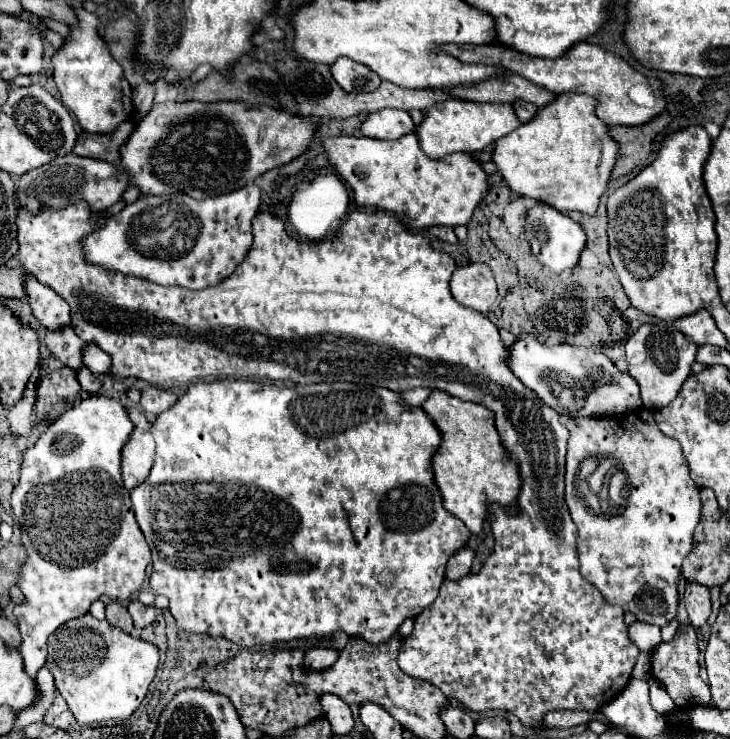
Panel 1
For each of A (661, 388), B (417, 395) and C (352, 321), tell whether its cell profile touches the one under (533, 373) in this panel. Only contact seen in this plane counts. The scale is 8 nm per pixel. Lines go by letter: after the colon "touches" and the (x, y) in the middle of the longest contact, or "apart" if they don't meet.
A: touches (637, 386)
B: apart
C: touches (527, 386)

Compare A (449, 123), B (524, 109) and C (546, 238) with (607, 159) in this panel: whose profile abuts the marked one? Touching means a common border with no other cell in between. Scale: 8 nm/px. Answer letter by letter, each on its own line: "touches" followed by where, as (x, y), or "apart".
A: touches (506, 134)
B: touches (531, 119)
C: touches (549, 205)

